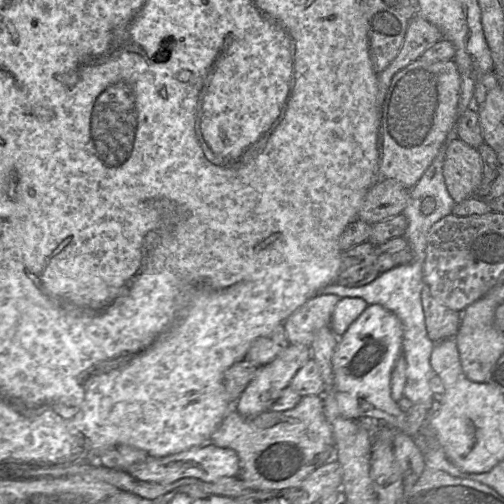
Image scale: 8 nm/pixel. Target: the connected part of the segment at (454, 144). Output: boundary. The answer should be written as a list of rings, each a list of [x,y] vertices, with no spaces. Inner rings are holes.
[[[458,137],[454,138],[446,150],[443,175],[455,203],[474,196],[483,179],[482,158],[478,148]]]

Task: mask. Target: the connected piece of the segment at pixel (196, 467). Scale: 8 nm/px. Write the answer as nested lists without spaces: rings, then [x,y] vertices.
[[[206,443],[200,447],[194,447],[166,457],[148,456],[144,462],[133,464],[127,472],[138,480],[159,484],[170,484],[182,478],[196,478],[203,482],[212,483],[223,477],[237,477],[239,474],[239,457],[232,449]]]

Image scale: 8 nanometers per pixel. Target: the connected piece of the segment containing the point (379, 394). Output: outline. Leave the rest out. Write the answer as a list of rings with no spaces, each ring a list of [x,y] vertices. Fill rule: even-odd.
[[[379,304],[368,305],[367,308],[359,315],[359,317],[354,322],[352,322],[352,324],[349,326],[346,332],[341,337],[338,338],[338,345],[332,357],[332,367],[335,377],[335,396],[337,399],[340,414],[343,417],[353,420],[359,420],[362,417],[370,417],[375,419],[377,422],[380,422],[381,427],[391,427],[401,432],[407,433],[406,412],[402,411],[398,407],[397,402],[391,396],[391,374],[396,364],[396,361],[402,355],[402,346],[403,346],[403,329],[402,329],[401,321],[393,312],[387,310],[386,308],[384,308]],[[364,401],[369,402],[372,405],[372,408],[364,409],[363,408]]]

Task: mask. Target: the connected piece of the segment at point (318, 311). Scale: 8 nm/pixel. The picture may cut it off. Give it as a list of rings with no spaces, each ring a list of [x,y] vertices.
[[[317,294],[298,307],[283,322],[289,343],[311,347],[316,333],[323,327],[331,327],[332,314],[339,300],[340,297],[335,294]]]

